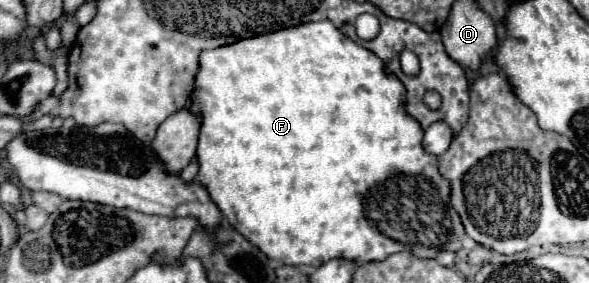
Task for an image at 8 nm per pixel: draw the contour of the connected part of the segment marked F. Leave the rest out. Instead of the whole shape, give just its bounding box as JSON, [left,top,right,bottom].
[187,21,465,267]

